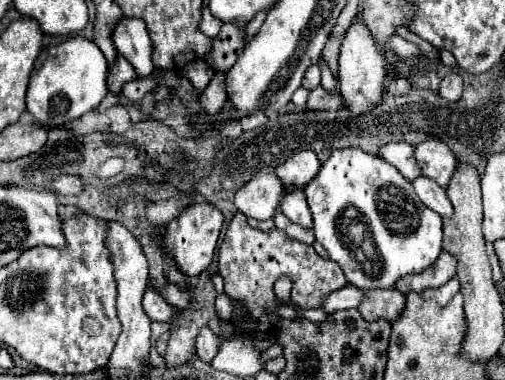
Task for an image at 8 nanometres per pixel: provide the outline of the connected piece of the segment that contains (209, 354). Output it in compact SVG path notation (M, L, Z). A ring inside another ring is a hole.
M203 326L197 334L197 340L195 340L195 350L197 350L197 356L203 360L203 362L211 362L213 356L217 354L217 348L219 348L219 338L217 334L209 328L209 326Z

